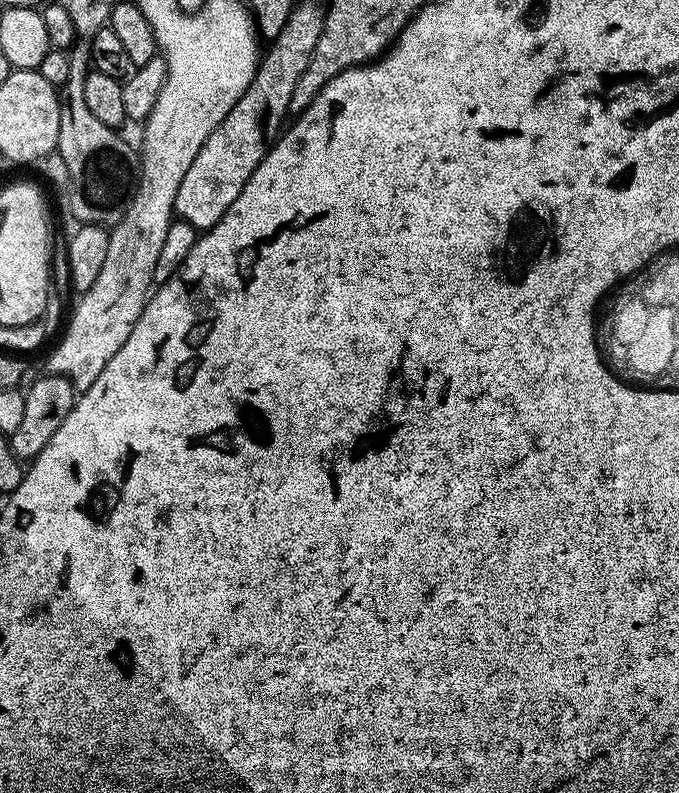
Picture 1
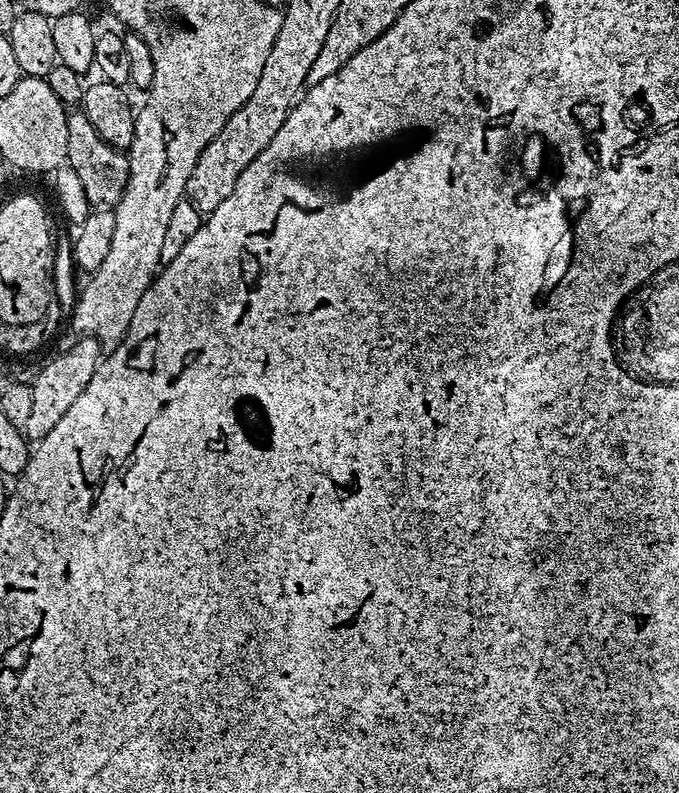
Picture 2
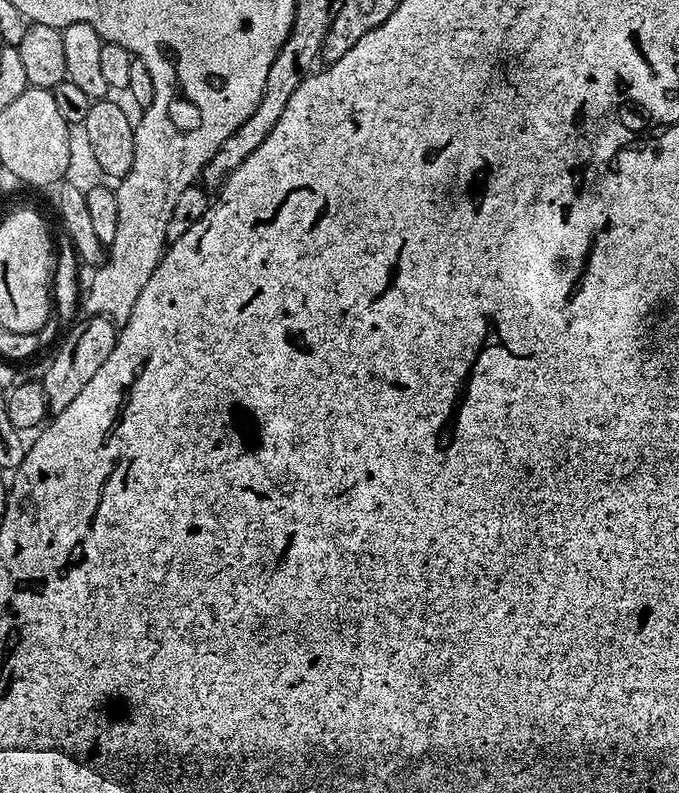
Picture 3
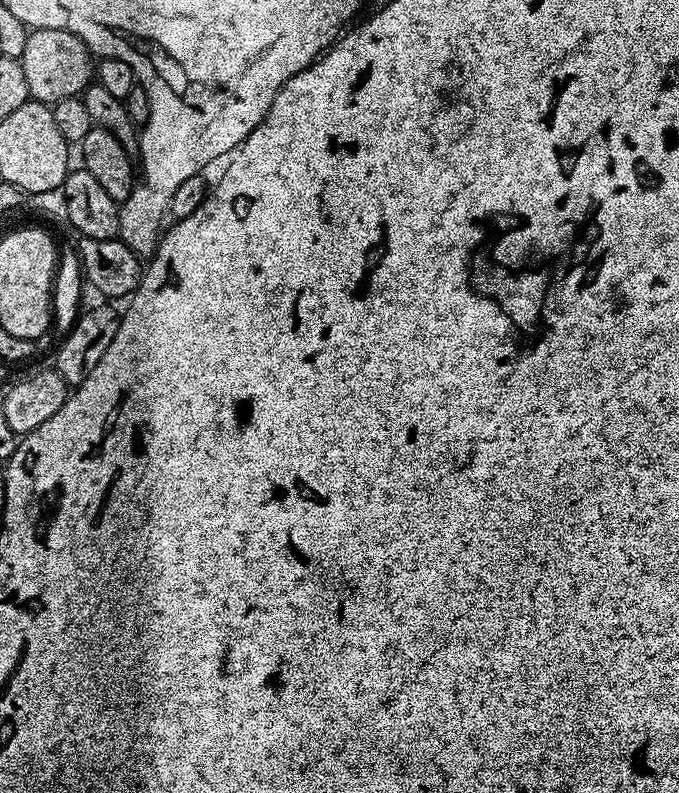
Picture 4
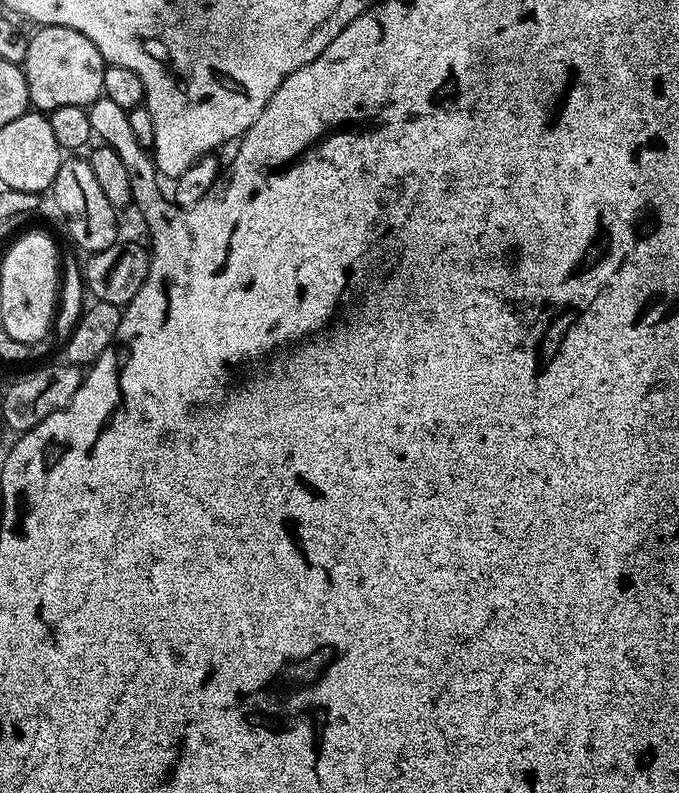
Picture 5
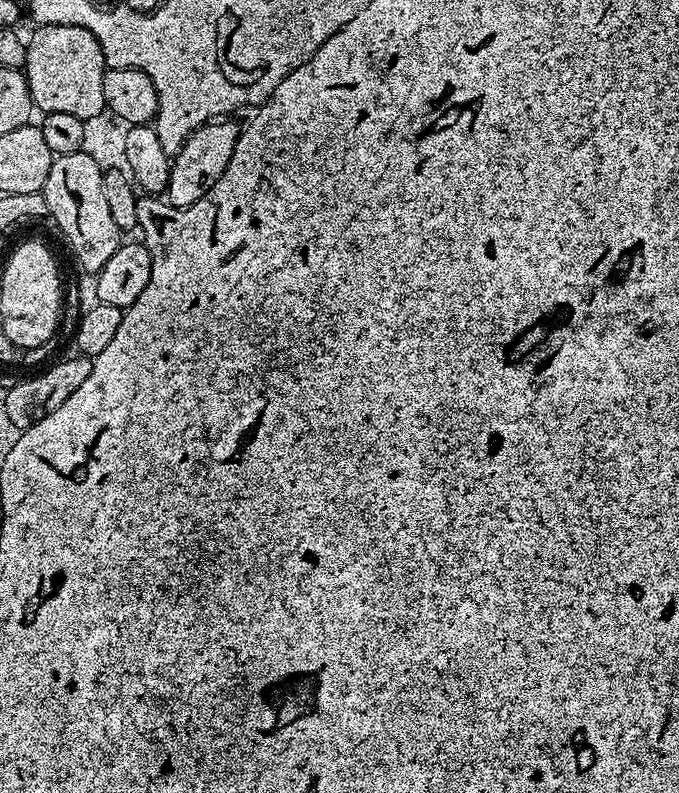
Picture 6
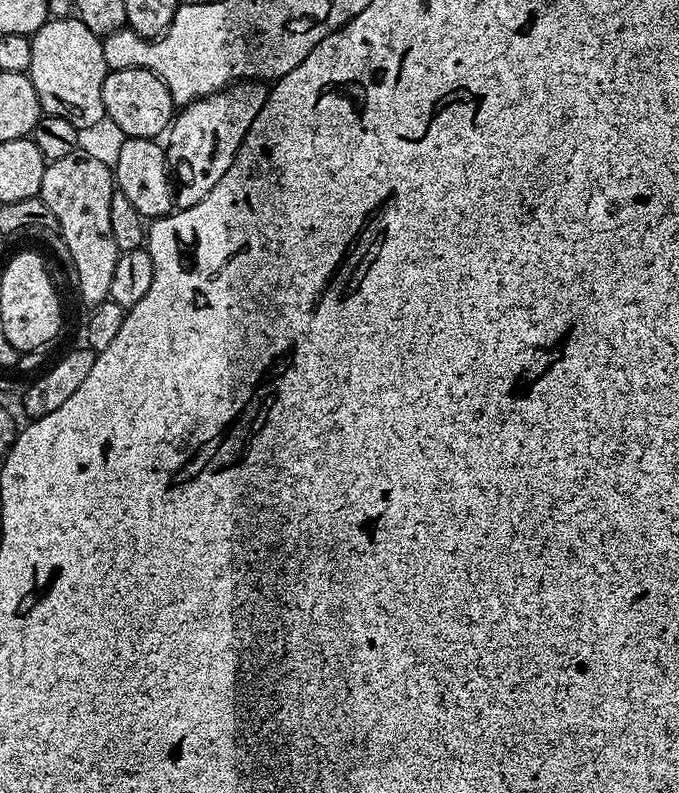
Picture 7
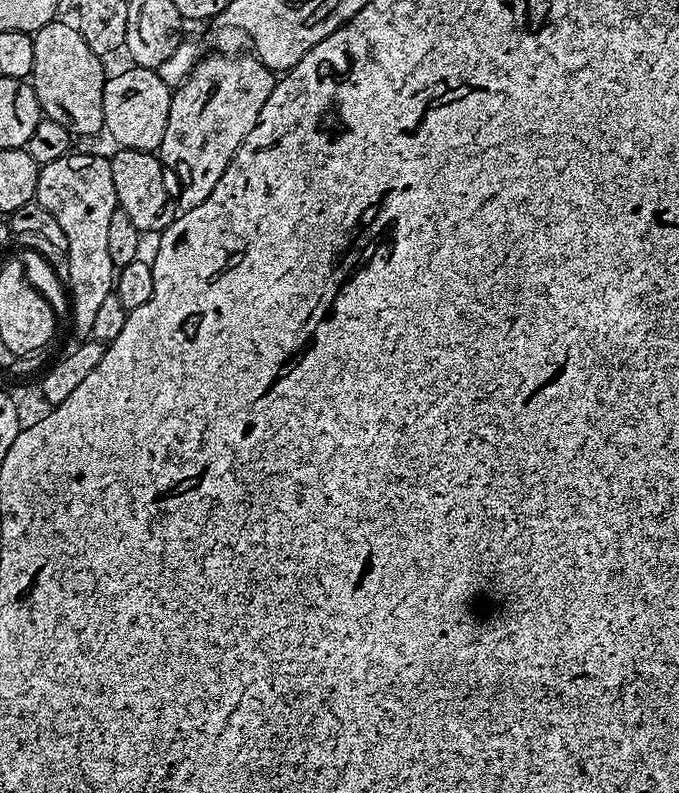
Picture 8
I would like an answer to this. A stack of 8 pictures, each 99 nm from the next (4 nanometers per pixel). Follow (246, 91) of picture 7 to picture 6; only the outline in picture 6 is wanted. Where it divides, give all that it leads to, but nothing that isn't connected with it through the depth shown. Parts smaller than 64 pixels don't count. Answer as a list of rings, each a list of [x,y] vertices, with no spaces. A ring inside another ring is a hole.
[[[217,118],[202,127],[194,129],[180,147],[180,153],[171,157],[168,169],[167,203],[174,208],[189,208],[198,198],[202,198],[222,178],[226,166],[230,162],[230,154],[234,154],[234,146],[240,137],[241,125],[235,124],[232,118]]]

